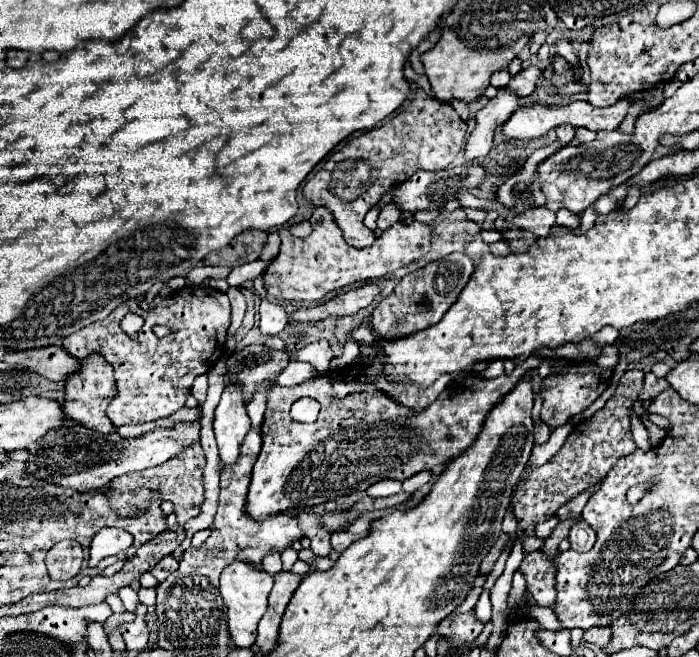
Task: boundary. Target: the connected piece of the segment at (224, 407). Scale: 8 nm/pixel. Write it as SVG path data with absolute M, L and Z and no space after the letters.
M231 384L223 390L221 402L215 410L215 436L219 444L219 454L225 464L233 464L239 458L239 444L243 436L251 430L251 420L245 412L245 400L241 396L241 386Z

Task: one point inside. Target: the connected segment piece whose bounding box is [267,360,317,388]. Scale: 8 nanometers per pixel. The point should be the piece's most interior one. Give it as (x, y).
(297, 371)

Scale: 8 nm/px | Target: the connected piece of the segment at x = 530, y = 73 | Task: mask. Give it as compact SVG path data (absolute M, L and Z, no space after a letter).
M525 66L519 74L511 76L511 80L509 80L509 84L505 88L509 92L515 92L515 96L519 96L519 98L529 96L537 86L539 76L541 76L541 70L537 66Z

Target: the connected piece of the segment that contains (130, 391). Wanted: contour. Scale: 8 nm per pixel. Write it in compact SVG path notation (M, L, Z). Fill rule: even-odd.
M189 286L163 298L149 311L143 310L137 300L127 300L105 320L95 322L65 338L63 348L81 362L91 354L99 354L113 366L119 394L109 404L107 416L119 428L123 424L153 422L183 408L193 380L205 374L209 366L213 366L223 356L229 322L231 308L227 294L205 286ZM129 312L135 312L144 318L137 337L139 340L131 340L119 326L123 316ZM155 324L169 326L173 328L173 332L165 338L157 338L153 334Z

